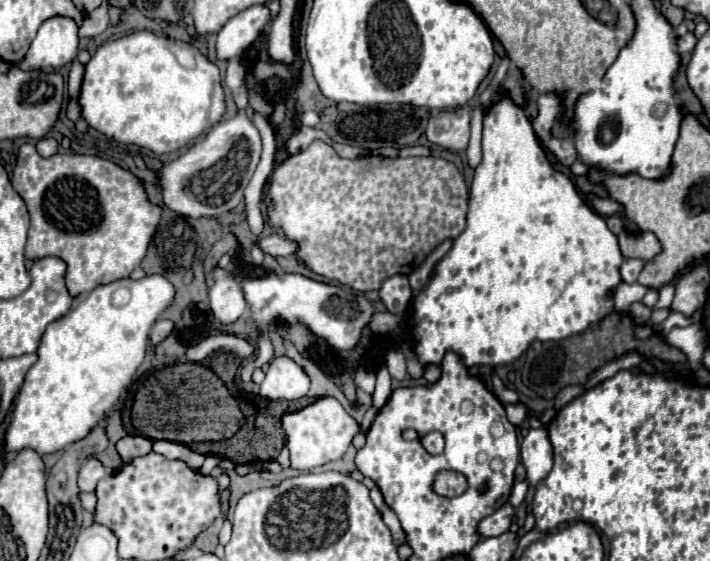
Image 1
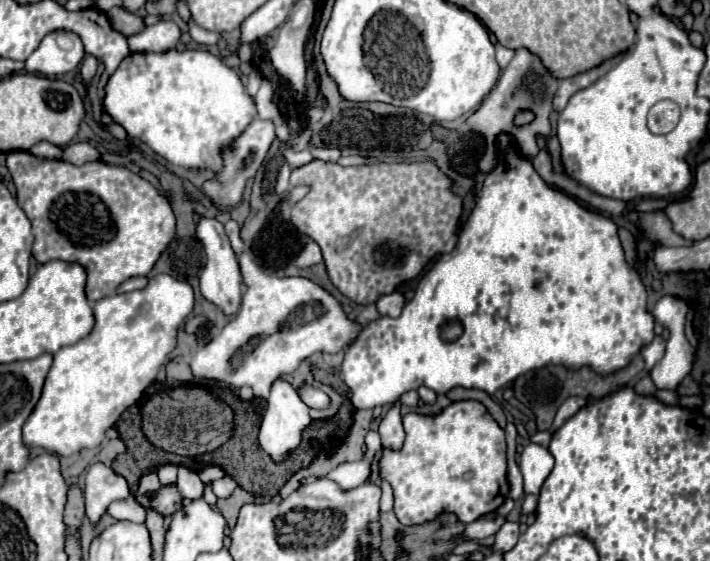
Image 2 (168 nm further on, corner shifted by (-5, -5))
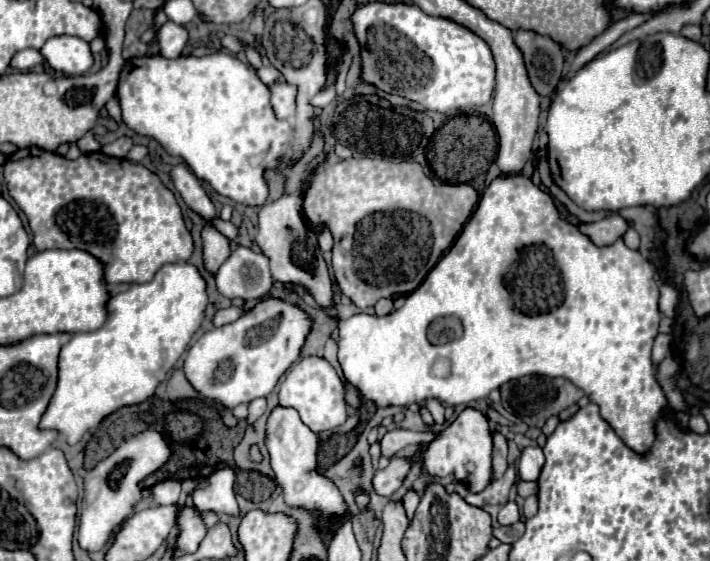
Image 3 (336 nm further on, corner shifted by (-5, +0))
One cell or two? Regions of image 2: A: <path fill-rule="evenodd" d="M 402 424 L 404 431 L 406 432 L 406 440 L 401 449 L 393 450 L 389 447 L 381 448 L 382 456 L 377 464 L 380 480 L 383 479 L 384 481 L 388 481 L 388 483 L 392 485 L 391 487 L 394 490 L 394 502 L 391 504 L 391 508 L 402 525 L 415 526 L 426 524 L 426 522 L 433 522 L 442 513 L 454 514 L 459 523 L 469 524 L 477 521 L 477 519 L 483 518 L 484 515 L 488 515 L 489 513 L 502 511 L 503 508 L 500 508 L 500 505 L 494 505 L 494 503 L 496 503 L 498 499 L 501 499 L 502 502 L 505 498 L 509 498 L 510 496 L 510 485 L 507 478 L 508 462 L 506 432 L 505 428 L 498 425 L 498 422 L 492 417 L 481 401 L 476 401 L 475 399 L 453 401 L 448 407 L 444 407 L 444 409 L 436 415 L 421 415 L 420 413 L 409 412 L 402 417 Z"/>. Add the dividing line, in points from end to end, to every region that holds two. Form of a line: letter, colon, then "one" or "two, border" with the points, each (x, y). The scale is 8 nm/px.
A: one

